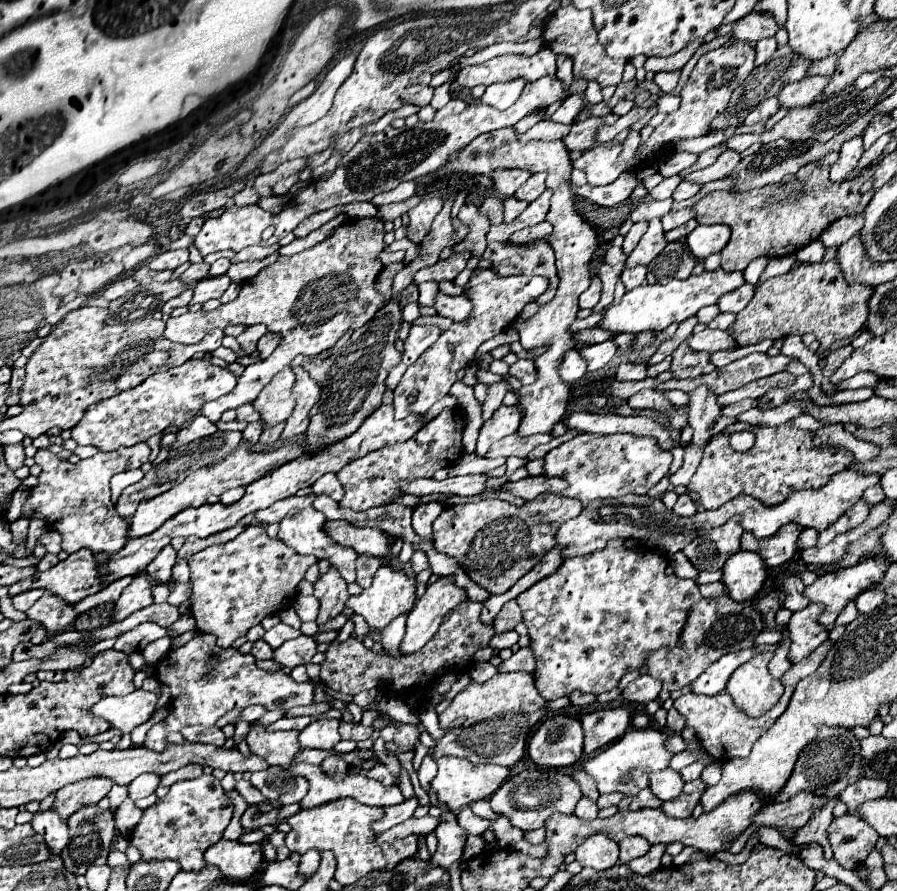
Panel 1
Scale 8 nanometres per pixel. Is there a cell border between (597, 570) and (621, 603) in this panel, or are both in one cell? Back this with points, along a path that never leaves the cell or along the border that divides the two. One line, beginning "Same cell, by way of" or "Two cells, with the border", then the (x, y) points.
Same cell, by way of (596, 580)

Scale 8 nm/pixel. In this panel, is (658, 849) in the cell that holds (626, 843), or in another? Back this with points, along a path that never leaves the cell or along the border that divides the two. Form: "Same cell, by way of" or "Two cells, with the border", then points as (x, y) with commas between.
Two cells, with the border (626, 863), (628, 861), (640, 858), (641, 856), (647, 854), (649, 848), (652, 845)

